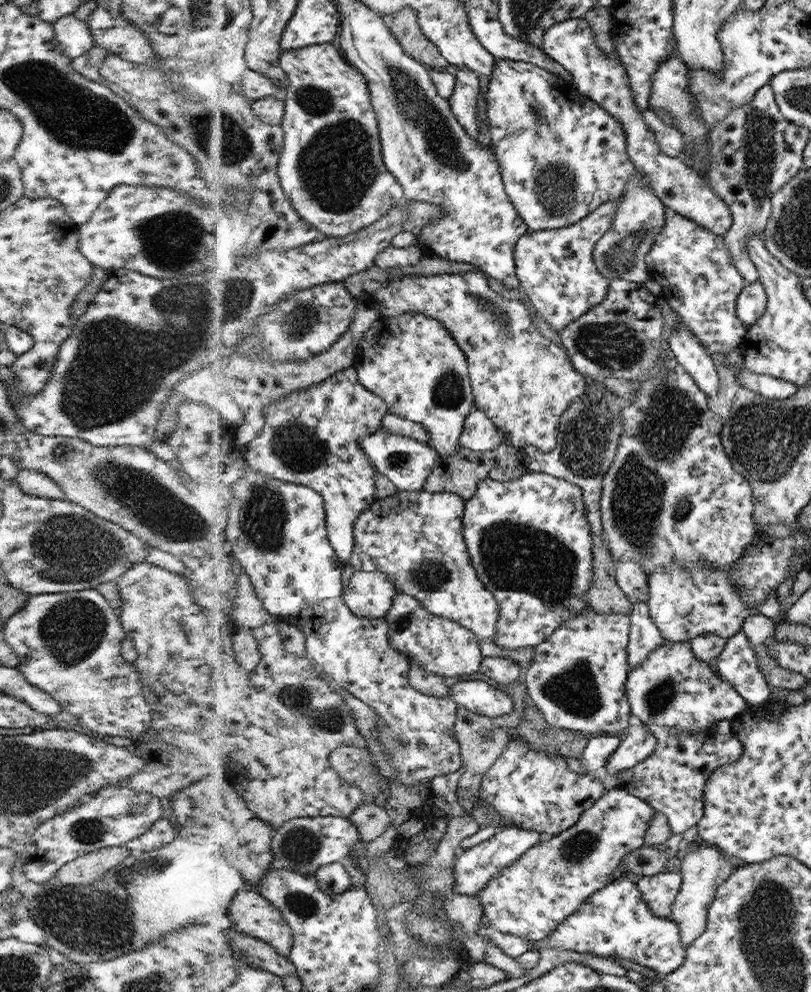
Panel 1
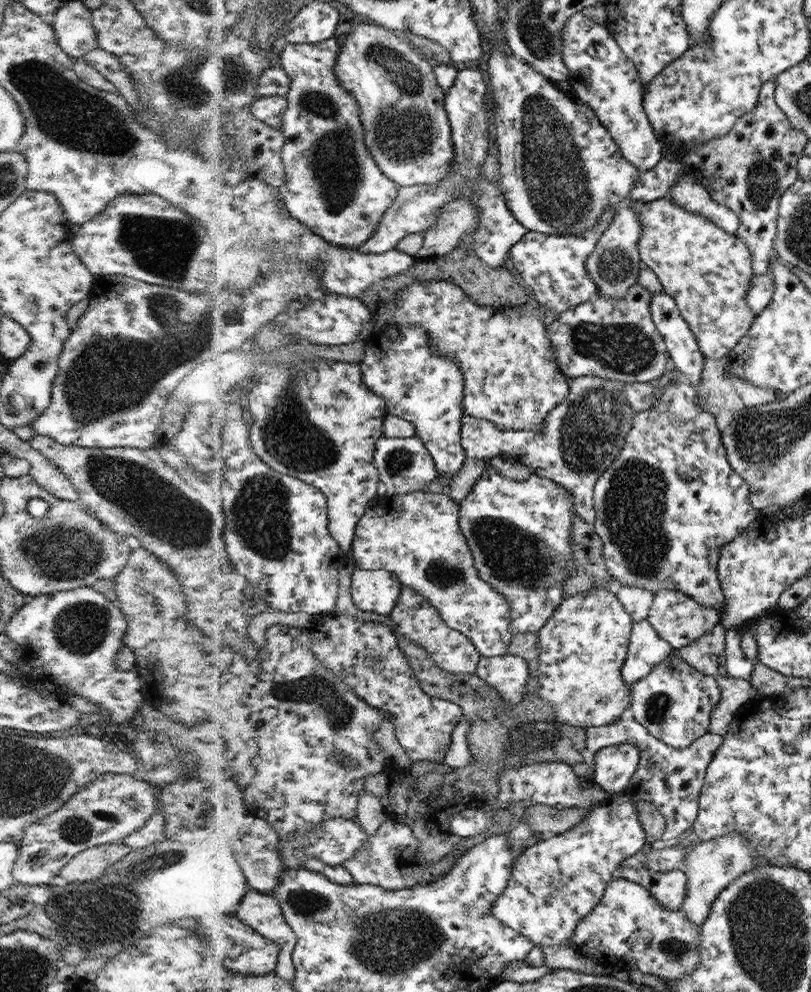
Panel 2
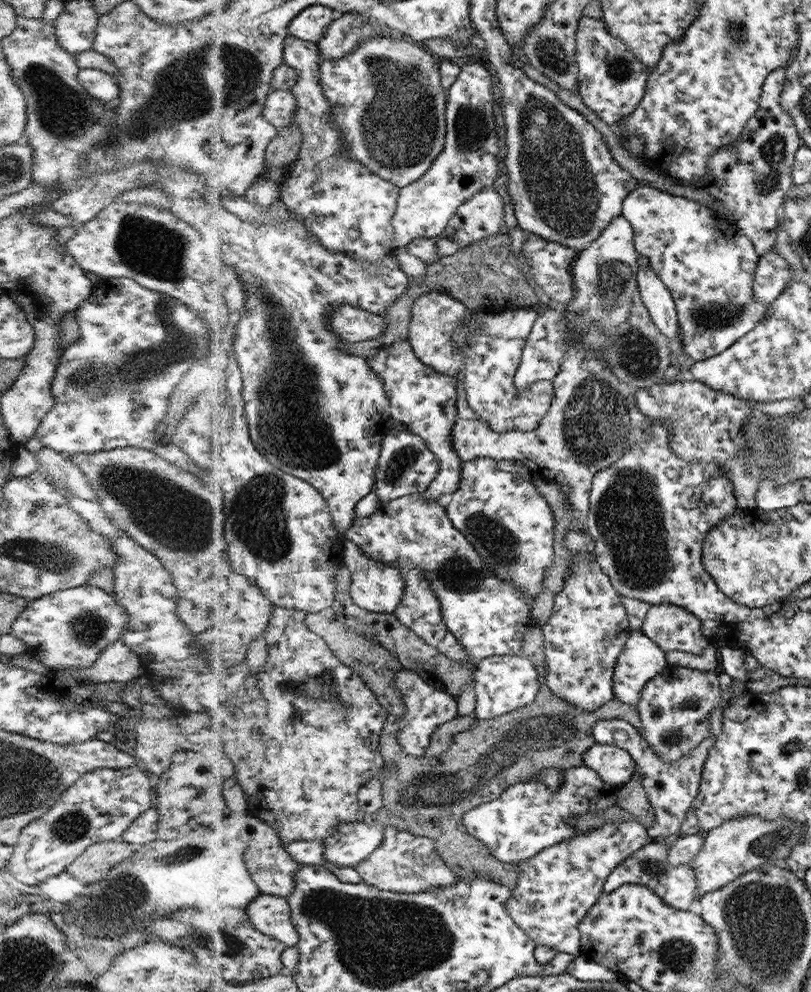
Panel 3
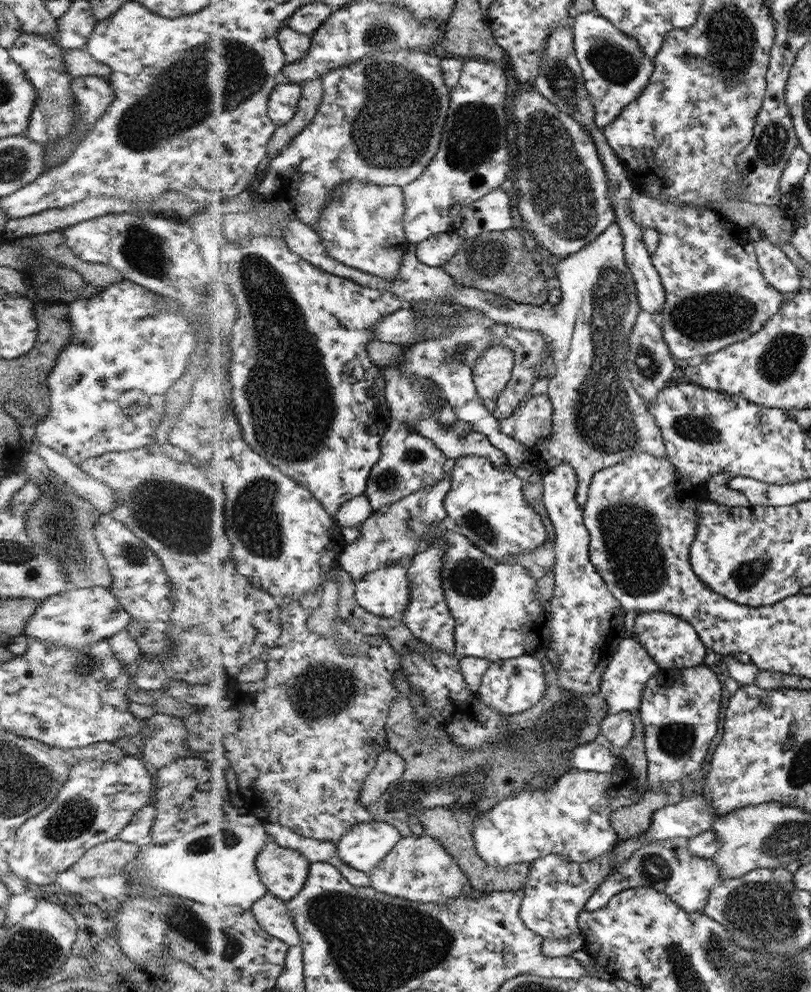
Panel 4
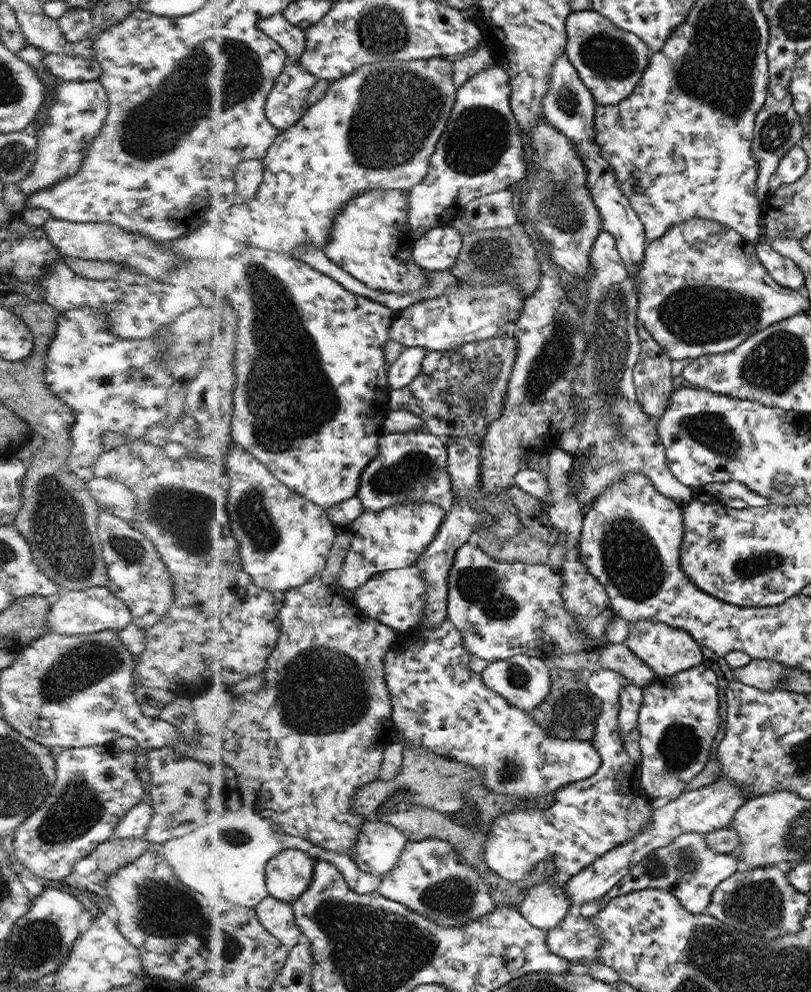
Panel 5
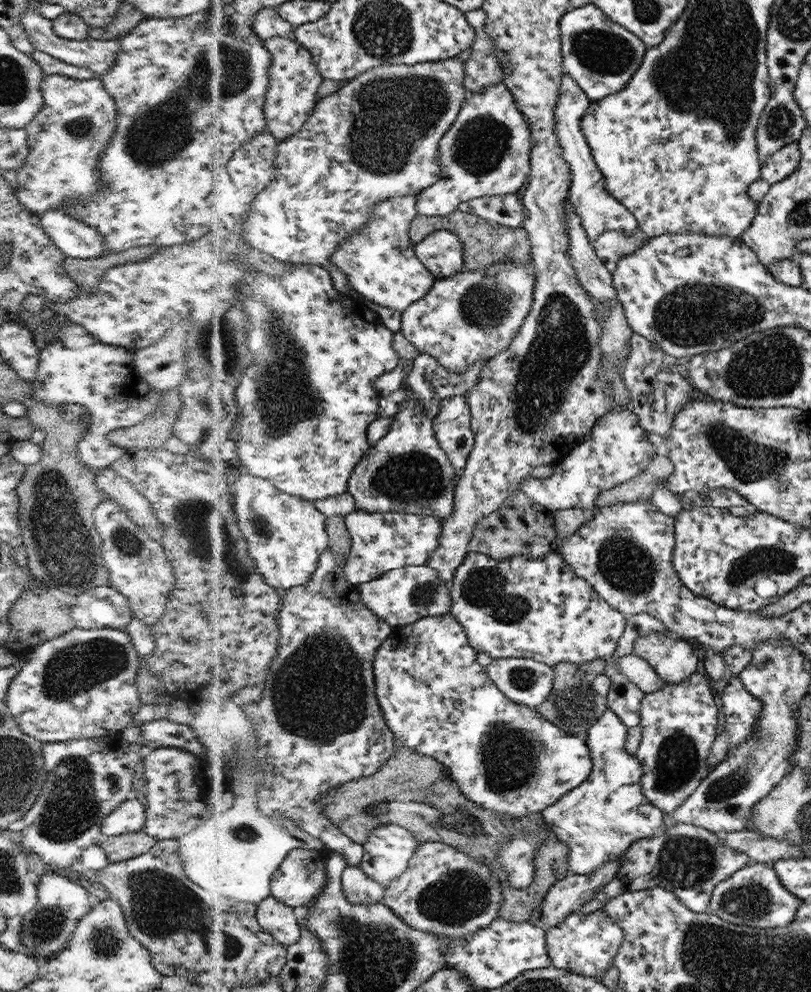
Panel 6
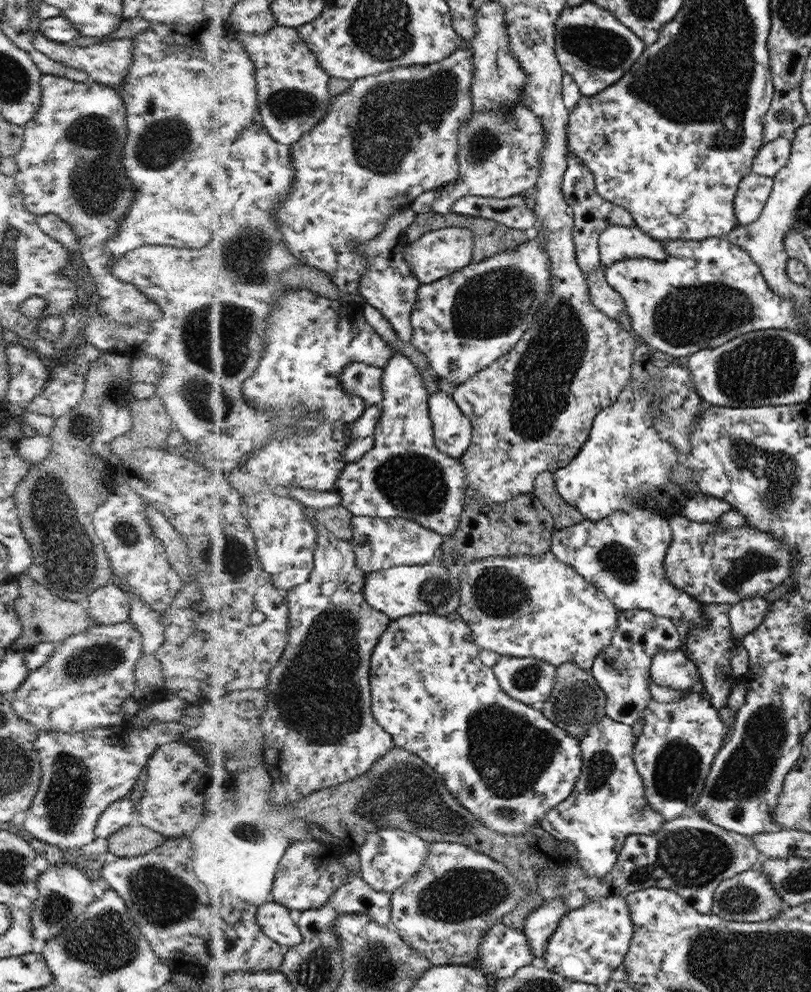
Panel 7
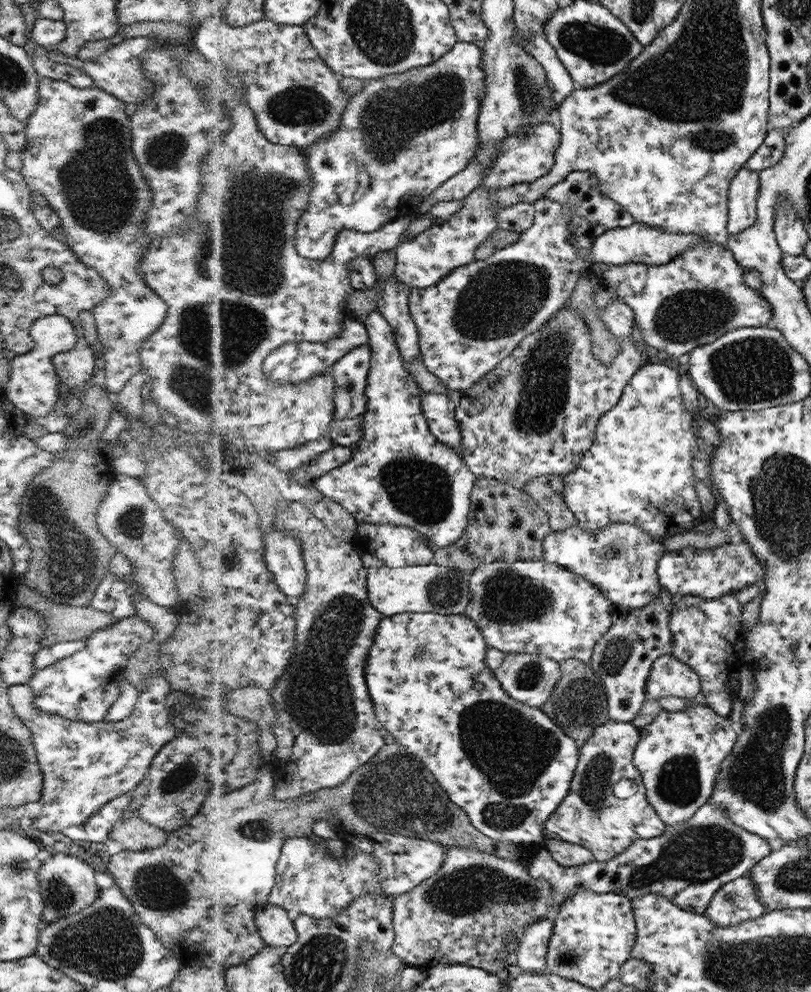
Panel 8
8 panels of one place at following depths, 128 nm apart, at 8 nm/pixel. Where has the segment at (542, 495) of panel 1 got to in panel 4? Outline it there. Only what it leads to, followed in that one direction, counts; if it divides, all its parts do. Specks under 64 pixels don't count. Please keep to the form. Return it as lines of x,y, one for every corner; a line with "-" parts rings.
471,455
451,461
449,473
452,488
444,502
448,522
495,563
513,566
519,554
544,544
547,538
544,514
527,505
521,491
524,482
512,470
503,470
487,458

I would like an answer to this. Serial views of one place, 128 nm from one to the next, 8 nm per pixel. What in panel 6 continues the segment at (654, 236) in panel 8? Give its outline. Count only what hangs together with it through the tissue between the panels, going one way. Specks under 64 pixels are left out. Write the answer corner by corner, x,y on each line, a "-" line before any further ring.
611,230
596,233
592,246
603,266
609,272
613,272
619,260
633,252
640,252
647,241
649,238
643,232
627,234
627,232

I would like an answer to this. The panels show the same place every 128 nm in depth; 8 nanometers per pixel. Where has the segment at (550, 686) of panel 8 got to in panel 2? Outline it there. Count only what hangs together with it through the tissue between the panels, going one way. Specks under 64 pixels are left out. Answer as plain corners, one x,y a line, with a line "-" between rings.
517,654
481,657
474,673
491,688
494,687
511,708
521,702
529,673
525,661

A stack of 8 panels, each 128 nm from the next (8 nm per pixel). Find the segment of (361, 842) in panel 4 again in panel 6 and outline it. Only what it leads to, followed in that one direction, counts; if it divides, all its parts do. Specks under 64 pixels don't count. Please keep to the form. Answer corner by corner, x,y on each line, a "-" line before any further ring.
397,824
375,827
364,845
364,858
359,867
385,886
406,873
419,844
409,830

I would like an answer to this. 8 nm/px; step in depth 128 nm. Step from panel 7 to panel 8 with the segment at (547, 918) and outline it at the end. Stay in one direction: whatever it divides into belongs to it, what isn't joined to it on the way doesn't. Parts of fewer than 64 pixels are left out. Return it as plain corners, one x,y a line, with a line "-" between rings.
547,917
527,925
518,946
512,951
513,961
523,972
543,972
546,965
547,945
553,932
554,922

